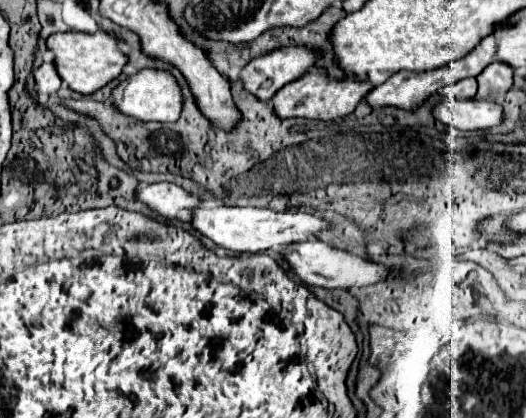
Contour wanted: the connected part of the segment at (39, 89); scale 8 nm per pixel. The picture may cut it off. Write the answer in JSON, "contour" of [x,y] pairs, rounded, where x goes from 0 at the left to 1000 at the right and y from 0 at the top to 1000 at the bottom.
{"contour":[[[80,151],[68,170],[65,170],[65,199],[68,199],[68,222],[76,237],[91,237],[99,222],[110,218],[114,208],[114,189],[110,175],[103,170],[99,151]]]}

